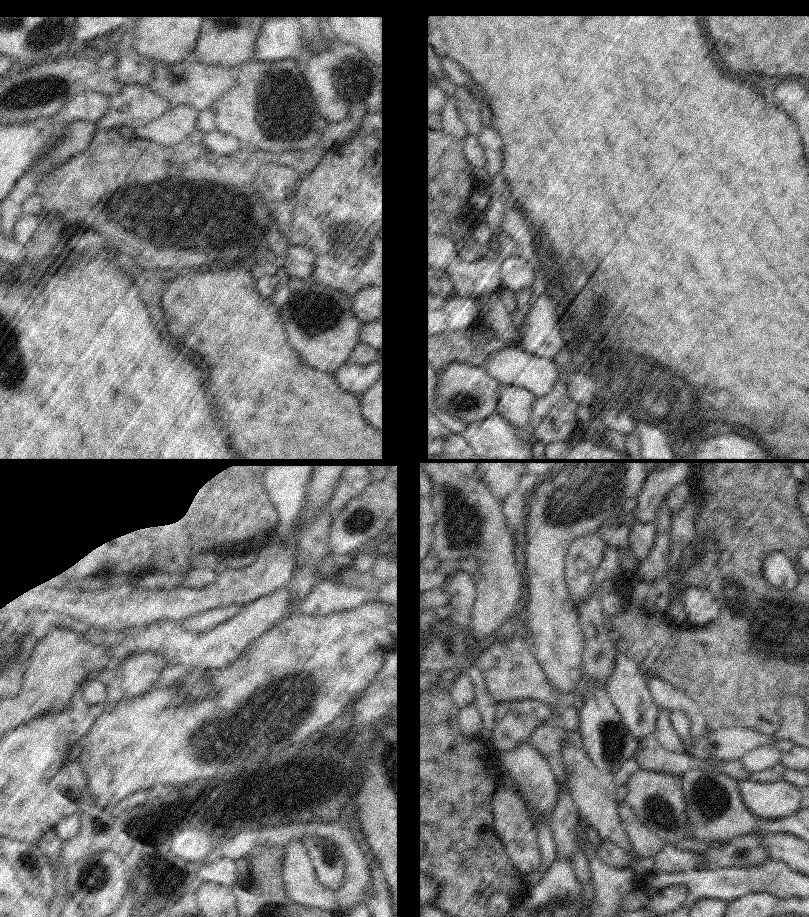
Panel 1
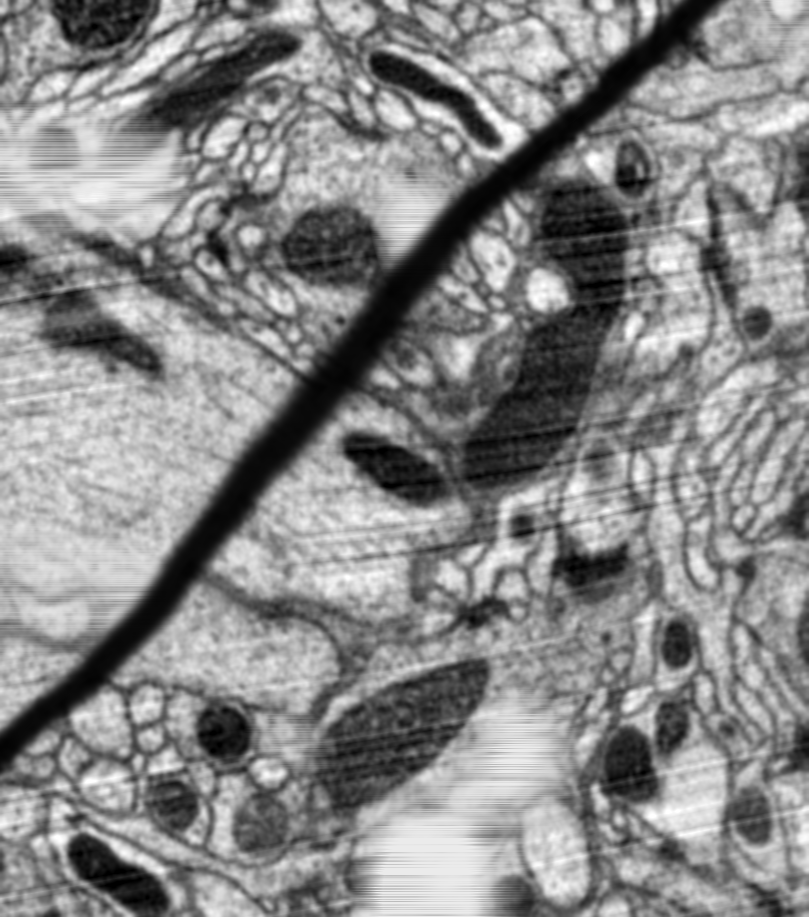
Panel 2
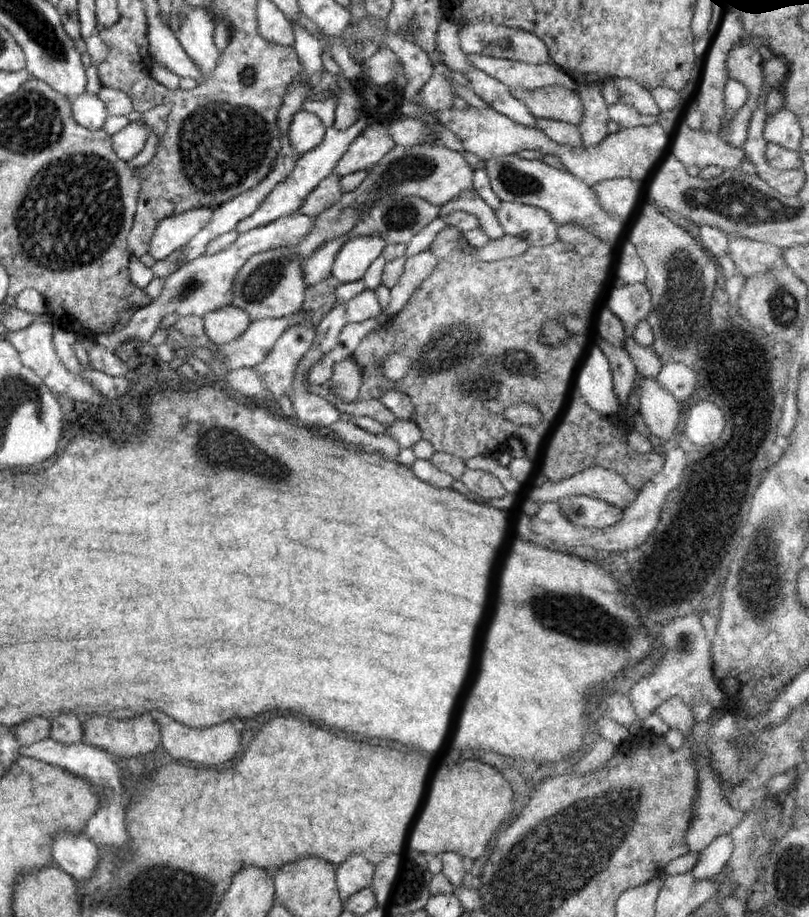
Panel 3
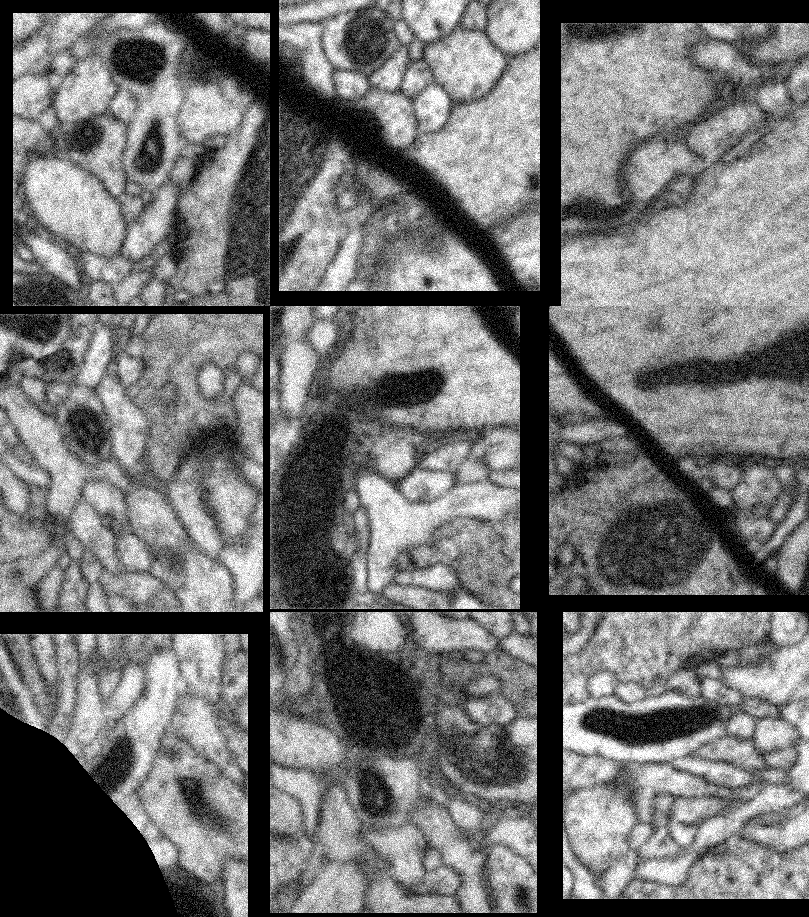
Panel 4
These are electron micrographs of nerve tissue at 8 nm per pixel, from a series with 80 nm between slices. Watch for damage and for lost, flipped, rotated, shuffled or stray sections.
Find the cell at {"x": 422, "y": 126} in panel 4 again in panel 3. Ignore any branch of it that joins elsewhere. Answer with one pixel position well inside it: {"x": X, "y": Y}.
{"x": 353, "y": 877}

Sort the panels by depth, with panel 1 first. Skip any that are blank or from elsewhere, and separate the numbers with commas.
1, 3, 2, 4

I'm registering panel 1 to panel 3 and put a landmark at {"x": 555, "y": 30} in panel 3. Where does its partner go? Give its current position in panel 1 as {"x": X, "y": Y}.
{"x": 474, "y": 808}

